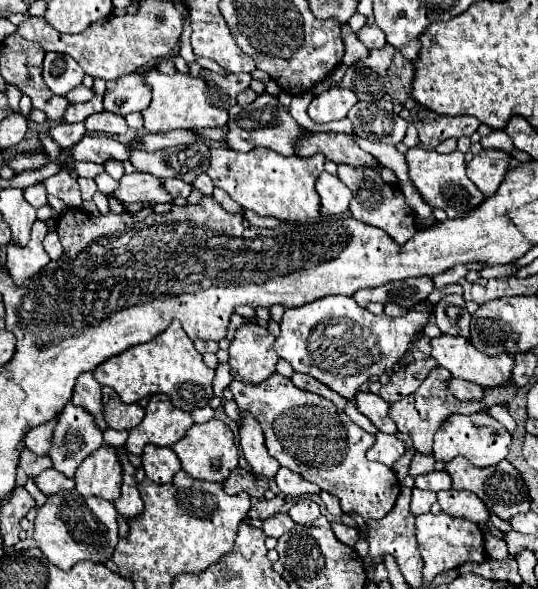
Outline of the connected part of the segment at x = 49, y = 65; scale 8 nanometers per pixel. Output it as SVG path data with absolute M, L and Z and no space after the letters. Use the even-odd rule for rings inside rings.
M47 53L43 61L43 81L55 95L65 95L67 91L81 85L85 71L81 65L63 53Z

